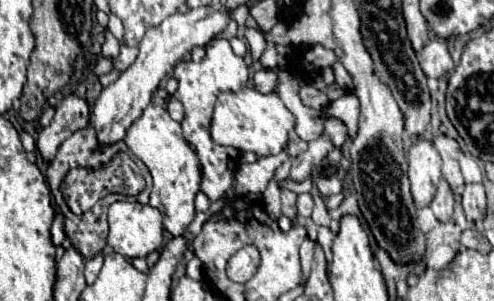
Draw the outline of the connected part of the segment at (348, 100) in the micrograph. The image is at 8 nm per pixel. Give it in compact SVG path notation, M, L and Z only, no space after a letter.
M346 92L338 100L332 100L324 110L324 116L342 120L342 124L346 124L350 138L354 138L358 132L358 114L360 114L360 102L354 96L354 92Z

